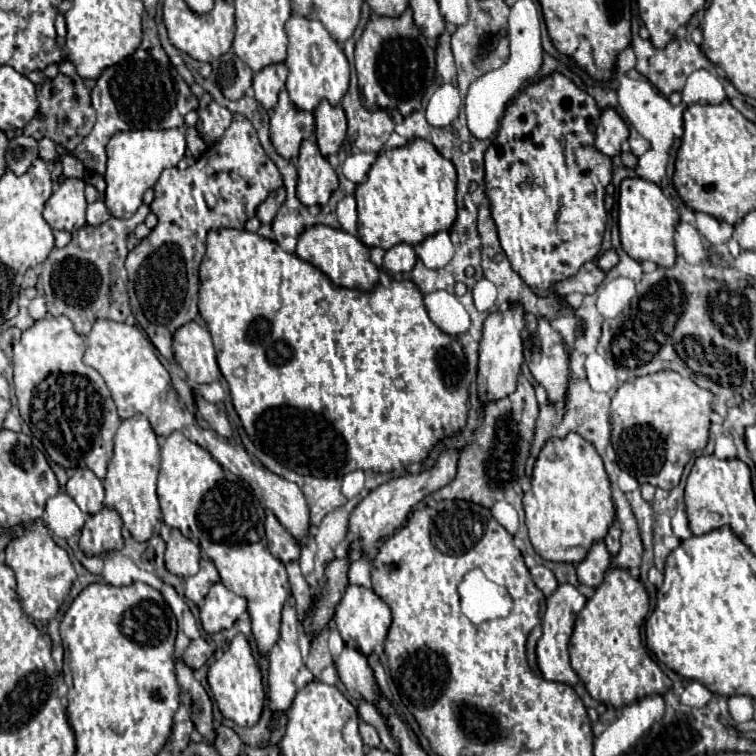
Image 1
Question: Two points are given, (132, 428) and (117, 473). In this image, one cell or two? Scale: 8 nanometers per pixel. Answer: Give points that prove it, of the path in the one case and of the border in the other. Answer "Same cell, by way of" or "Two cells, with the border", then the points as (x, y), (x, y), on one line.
Same cell, by way of (118, 449)

